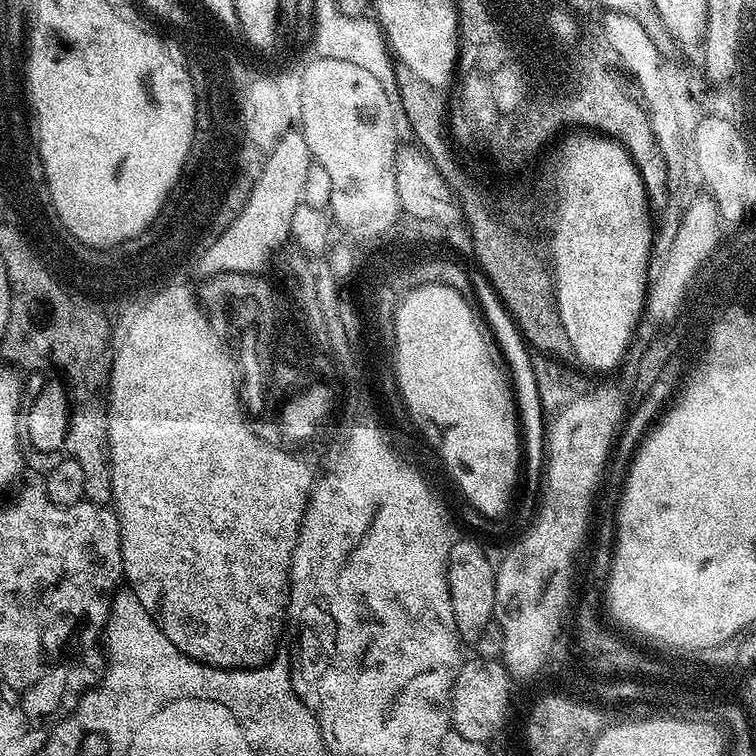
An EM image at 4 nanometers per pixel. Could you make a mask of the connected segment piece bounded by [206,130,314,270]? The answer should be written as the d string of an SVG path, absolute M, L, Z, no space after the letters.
M300 130L288 131L267 156L268 161L256 176L257 185L249 195L245 208L219 238L219 244L207 255L206 268L259 269L260 264L265 265L273 259L272 248L289 243L294 210L304 199L306 174L310 174L314 161Z

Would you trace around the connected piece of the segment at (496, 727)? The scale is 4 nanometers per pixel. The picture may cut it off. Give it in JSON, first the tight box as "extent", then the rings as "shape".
{"extent":[450,659,514,744],"shape":[[[465,659],[458,670],[458,678],[454,678],[450,728],[462,734],[462,738],[470,738],[470,742],[488,744],[503,730],[508,720],[514,680],[500,660],[475,659]]]}

